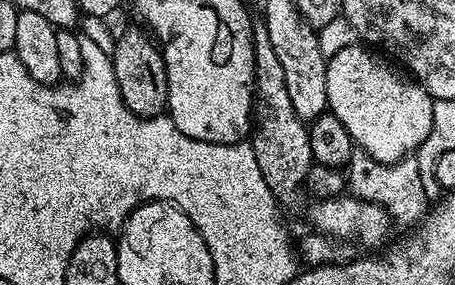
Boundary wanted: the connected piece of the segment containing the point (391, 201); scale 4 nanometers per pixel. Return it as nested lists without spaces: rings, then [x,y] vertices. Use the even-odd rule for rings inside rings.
[[[354,150],[347,165],[347,188],[357,199],[379,206],[389,215],[390,221],[397,223],[398,220],[401,224],[424,217],[431,204],[431,198],[423,190],[423,178],[419,174],[416,155],[406,156],[394,164],[384,164],[371,158],[371,154]]]

